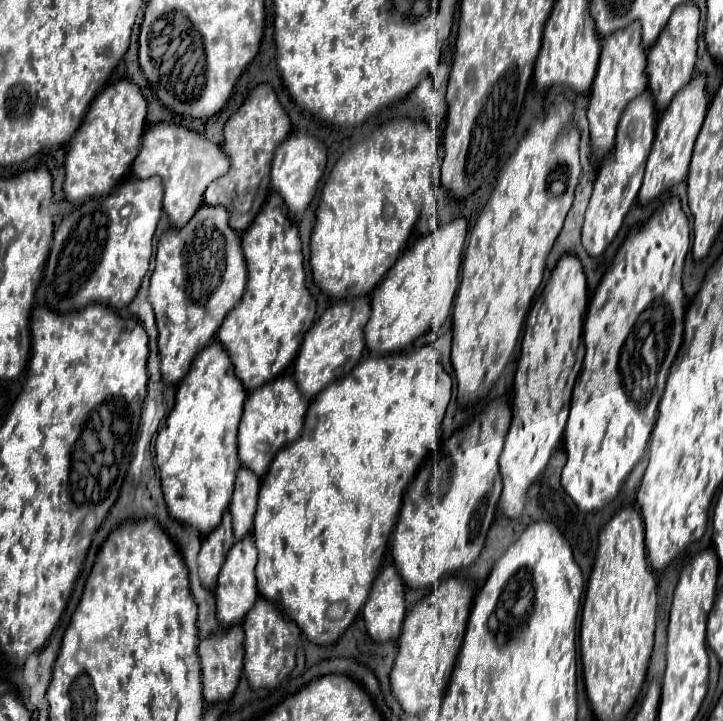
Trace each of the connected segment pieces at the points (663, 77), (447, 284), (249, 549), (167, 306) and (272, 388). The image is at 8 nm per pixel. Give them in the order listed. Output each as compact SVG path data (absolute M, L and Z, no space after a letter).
M682 3L672 11L672 17L668 19L668 25L656 39L656 43L648 51L648 65L646 65L646 77L648 77L648 89L656 101L658 113L662 113L672 97L692 79L694 65L696 65L696 41L698 41L698 23L700 23L700 11L694 3Z
M458 217L438 231L418 239L398 257L398 261L390 267L372 293L372 317L364 327L366 347L372 353L402 351L430 329L434 317L440 317L440 325L444 323L458 289L458 269L462 261L464 239L466 219Z
M248 533L240 543L232 545L232 549L228 551L226 561L220 569L220 575L218 575L214 595L216 595L216 605L218 605L216 617L218 617L220 625L234 625L236 621L242 621L244 615L248 613L248 609L254 605L254 601L258 597L254 567L256 567L256 545L254 545L252 533Z
M204 203L184 227L168 227L160 235L148 301L156 315L164 383L176 385L188 373L192 357L216 339L226 313L244 295L246 279L248 269L240 249L240 235L228 225L224 207Z
M276 377L274 381L268 381L262 387L250 391L238 427L238 455L242 465L262 477L268 471L268 465L272 463L276 451L300 437L306 409L308 403L306 399L302 399L302 393L298 391L298 385L292 377Z

